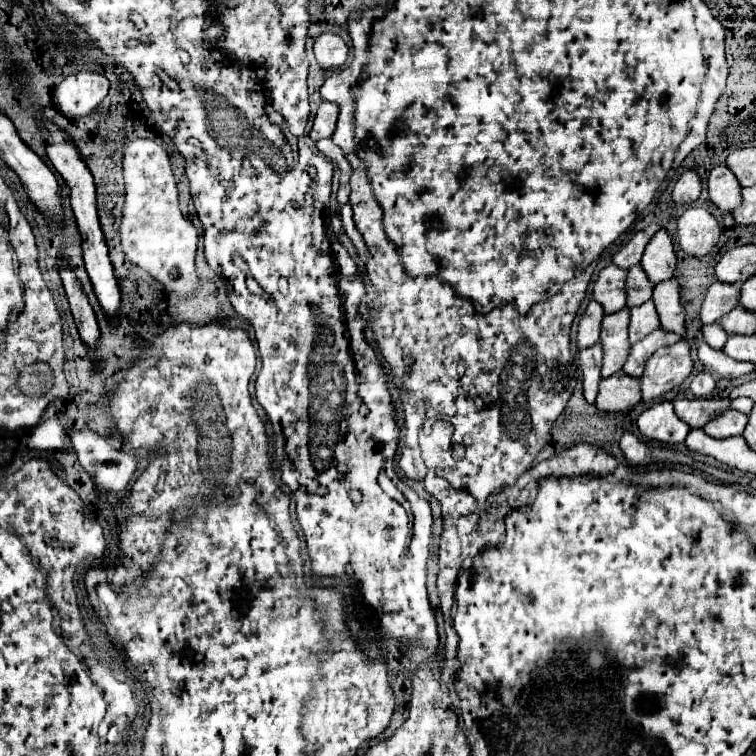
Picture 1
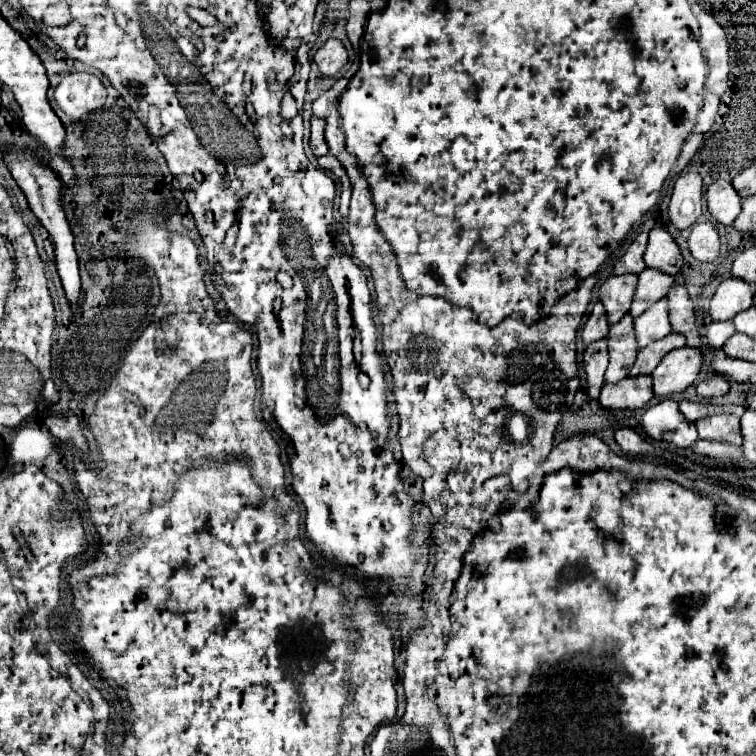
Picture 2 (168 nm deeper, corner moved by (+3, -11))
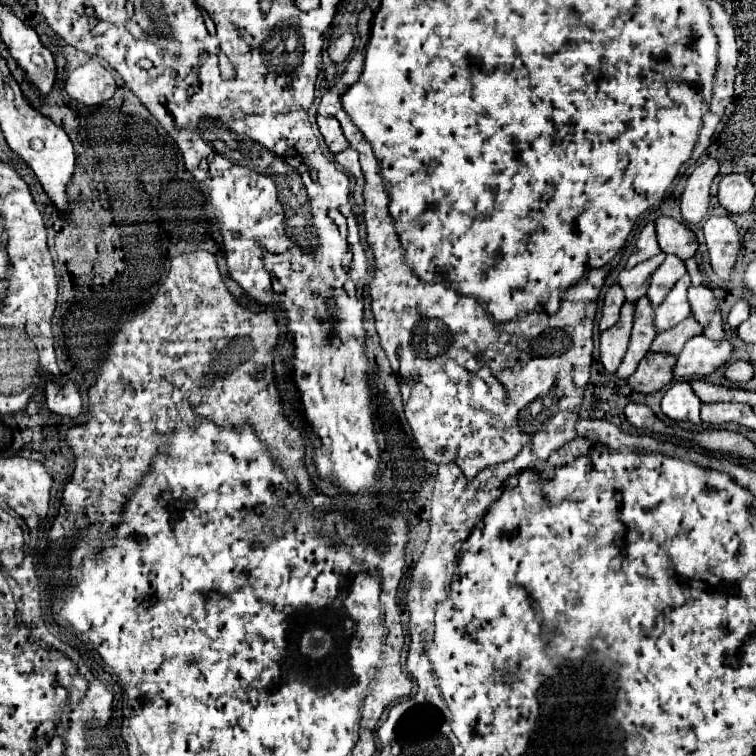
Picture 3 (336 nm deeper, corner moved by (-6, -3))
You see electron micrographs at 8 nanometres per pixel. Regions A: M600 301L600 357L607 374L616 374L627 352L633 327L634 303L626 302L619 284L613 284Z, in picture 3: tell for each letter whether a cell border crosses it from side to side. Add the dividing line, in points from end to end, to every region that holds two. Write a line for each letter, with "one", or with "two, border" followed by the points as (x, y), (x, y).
A: two, border (625, 301), (619, 310), (618, 320), (601, 332)

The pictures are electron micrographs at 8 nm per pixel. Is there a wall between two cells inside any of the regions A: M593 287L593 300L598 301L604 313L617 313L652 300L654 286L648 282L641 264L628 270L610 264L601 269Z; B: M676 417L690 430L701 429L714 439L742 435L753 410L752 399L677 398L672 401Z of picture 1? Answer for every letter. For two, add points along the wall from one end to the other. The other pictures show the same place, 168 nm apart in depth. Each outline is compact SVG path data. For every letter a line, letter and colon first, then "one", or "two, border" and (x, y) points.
A: two, border (628, 270), (624, 283), (626, 307)
B: two, border (748, 415), (727, 409), (702, 427)

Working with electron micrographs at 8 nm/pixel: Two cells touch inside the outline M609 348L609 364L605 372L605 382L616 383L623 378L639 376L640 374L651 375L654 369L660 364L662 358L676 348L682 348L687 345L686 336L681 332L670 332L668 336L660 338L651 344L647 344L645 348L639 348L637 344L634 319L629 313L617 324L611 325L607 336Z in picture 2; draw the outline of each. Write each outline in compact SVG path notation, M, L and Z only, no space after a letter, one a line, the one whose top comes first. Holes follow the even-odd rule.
M626 313L617 324L611 325L607 339L609 364L605 382L620 382L629 376L639 352L633 316Z
M673 331L668 336L647 344L645 348L639 348L636 361L634 361L629 375L631 377L639 376L640 374L651 375L668 352L686 345L686 336L681 334L681 332Z

